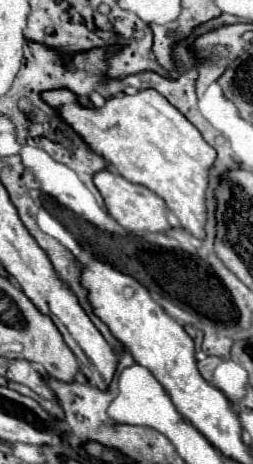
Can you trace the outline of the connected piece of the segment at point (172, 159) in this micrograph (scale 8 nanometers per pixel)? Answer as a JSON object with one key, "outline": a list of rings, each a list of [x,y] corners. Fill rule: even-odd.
{"outline":[[[66,89],[46,91],[42,99],[60,111],[60,117],[84,139],[92,151],[104,155],[122,177],[144,185],[162,197],[180,225],[198,239],[204,239],[208,171],[214,167],[216,151],[204,141],[200,131],[176,111],[158,91],[112,97],[102,109],[80,107],[76,95]]]}

